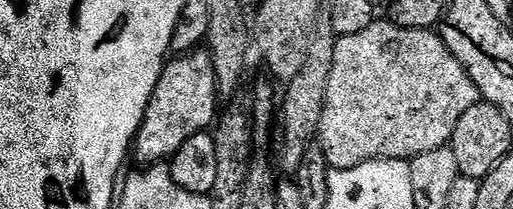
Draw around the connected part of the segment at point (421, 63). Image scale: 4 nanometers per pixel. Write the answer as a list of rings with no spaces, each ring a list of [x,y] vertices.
[[[375,21],[362,29],[360,33],[342,35],[335,45],[335,61],[331,65],[331,81],[327,81],[327,101],[323,101],[323,117],[317,130],[317,139],[323,157],[329,162],[334,171],[343,169],[355,169],[364,163],[370,163],[373,159],[403,159],[411,160],[419,153],[431,153],[431,149],[439,149],[446,146],[452,140],[455,133],[455,125],[459,125],[459,117],[471,109],[471,105],[479,102],[477,86],[471,81],[471,77],[459,65],[457,58],[447,49],[447,45],[441,40],[436,30],[420,31],[419,29],[403,29],[399,25],[388,21]]]

